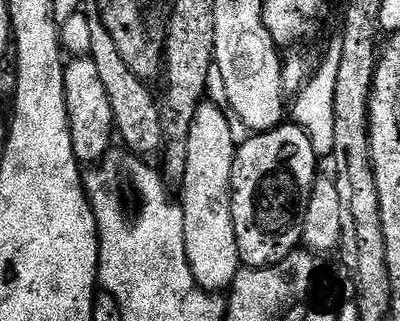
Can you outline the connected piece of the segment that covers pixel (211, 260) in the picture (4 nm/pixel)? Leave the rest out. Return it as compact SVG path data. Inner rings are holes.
M201 103L186 143L186 175L179 200L184 206L186 255L201 289L224 291L242 268L232 218L232 164L237 143L231 138L229 114L216 105ZM224 112L224 113L223 113Z

